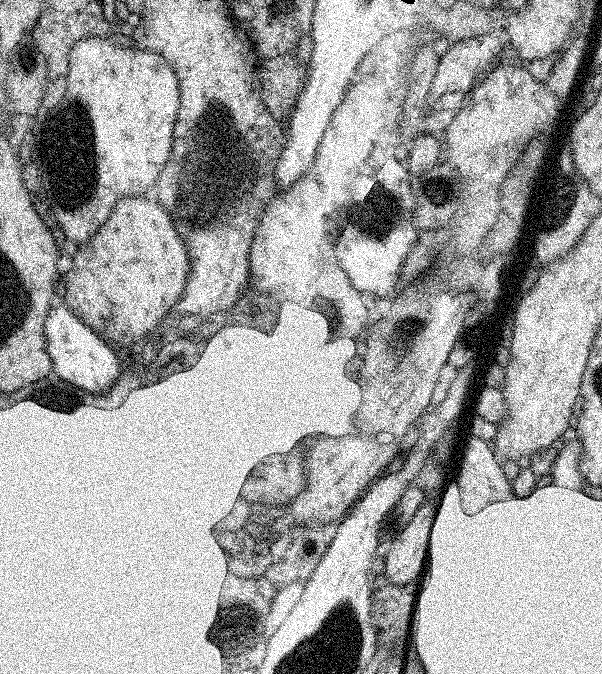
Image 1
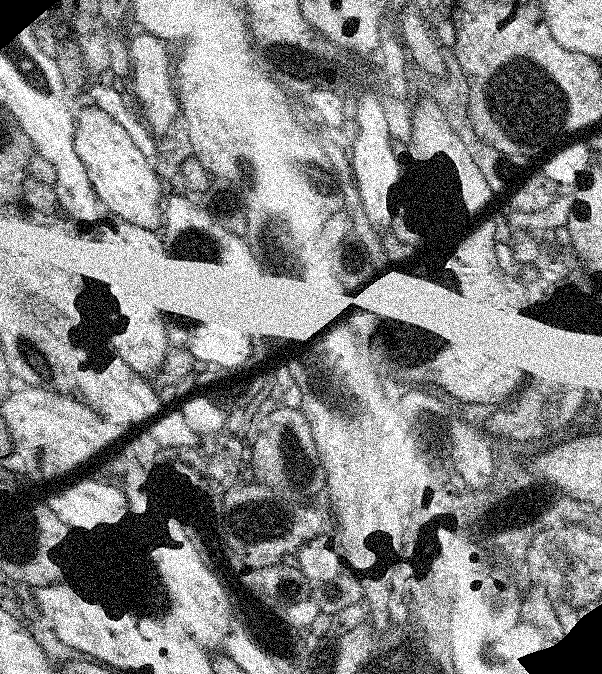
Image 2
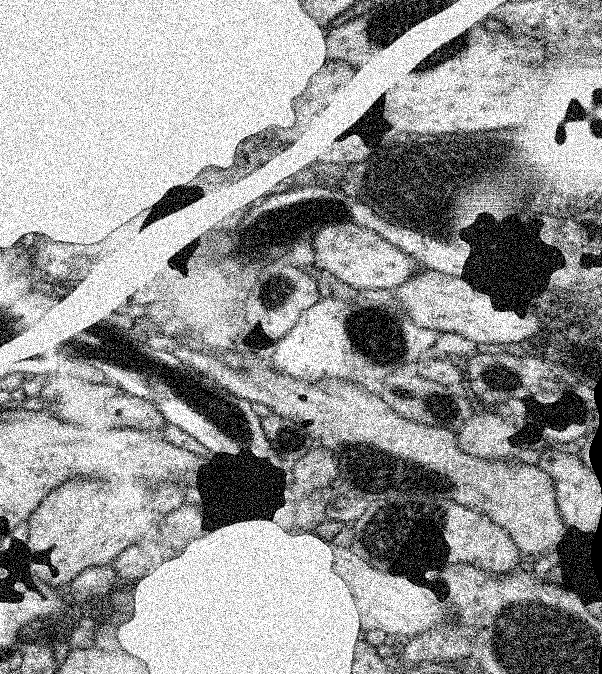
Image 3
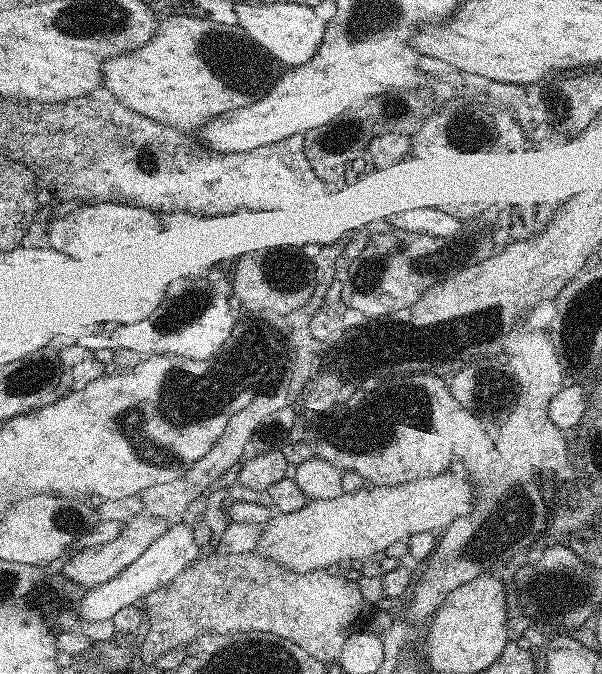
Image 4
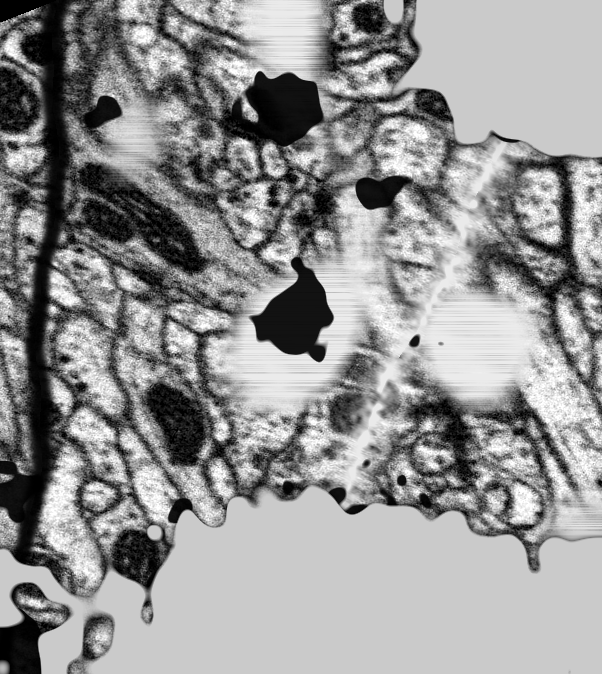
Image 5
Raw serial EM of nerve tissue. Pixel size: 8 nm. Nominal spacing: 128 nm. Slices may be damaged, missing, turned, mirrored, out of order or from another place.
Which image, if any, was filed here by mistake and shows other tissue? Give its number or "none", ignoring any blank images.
5

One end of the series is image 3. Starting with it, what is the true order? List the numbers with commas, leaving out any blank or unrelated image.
3, 1, 2, 4

